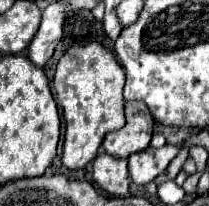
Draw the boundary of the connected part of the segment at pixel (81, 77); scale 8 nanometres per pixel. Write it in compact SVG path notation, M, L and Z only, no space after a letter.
M98 41L86 43L86 45L72 45L66 49L66 53L60 57L56 65L56 73L52 81L52 92L55 101L62 108L62 115L66 119L66 139L64 139L64 153L62 163L68 169L82 169L90 161L94 161L96 151L104 139L106 133L124 127L124 67L116 61L114 53L104 47Z

